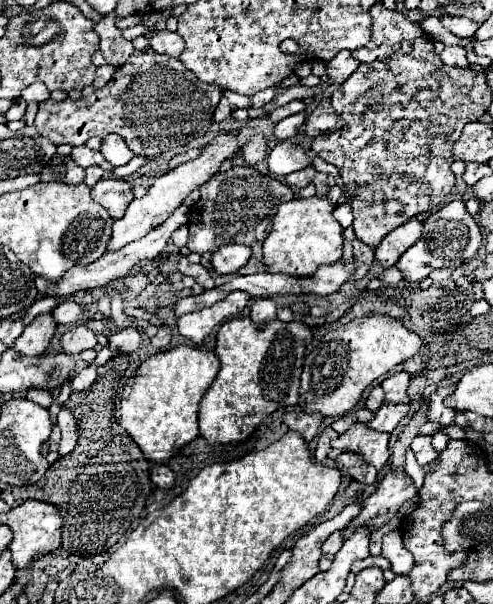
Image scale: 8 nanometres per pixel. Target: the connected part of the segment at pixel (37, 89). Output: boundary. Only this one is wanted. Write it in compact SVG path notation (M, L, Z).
M37 82L37 84L27 86L27 88L21 92L21 98L27 100L27 102L43 102L43 100L49 100L49 90L47 90L45 84Z

